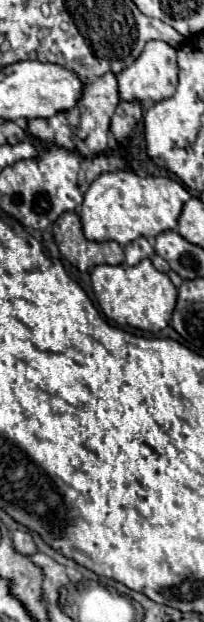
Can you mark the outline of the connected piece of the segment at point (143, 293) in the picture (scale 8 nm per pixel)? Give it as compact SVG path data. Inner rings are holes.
M143 259L143 263L137 263L135 267L127 267L127 263L97 265L91 273L91 281L99 307L115 323L151 333L157 333L169 325L171 313L177 303L177 289L165 273L153 267L149 259Z

